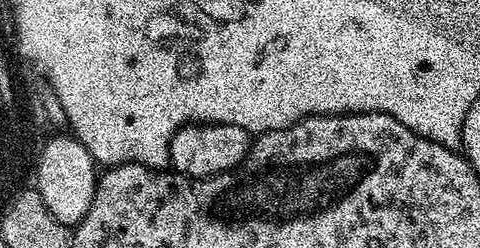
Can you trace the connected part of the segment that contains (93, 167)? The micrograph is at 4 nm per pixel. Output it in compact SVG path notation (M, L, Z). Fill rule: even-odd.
M72 135L57 136L49 140L40 149L39 184L45 187L45 203L47 210L59 223L76 226L91 210L93 195L97 189L99 168L92 154L84 148L80 140Z

